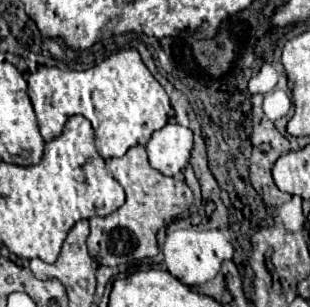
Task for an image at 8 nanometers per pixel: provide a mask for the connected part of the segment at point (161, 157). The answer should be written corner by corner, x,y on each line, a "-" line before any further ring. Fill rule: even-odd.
165,124
147,142
149,162
165,176
181,178
193,148
193,132
179,124

